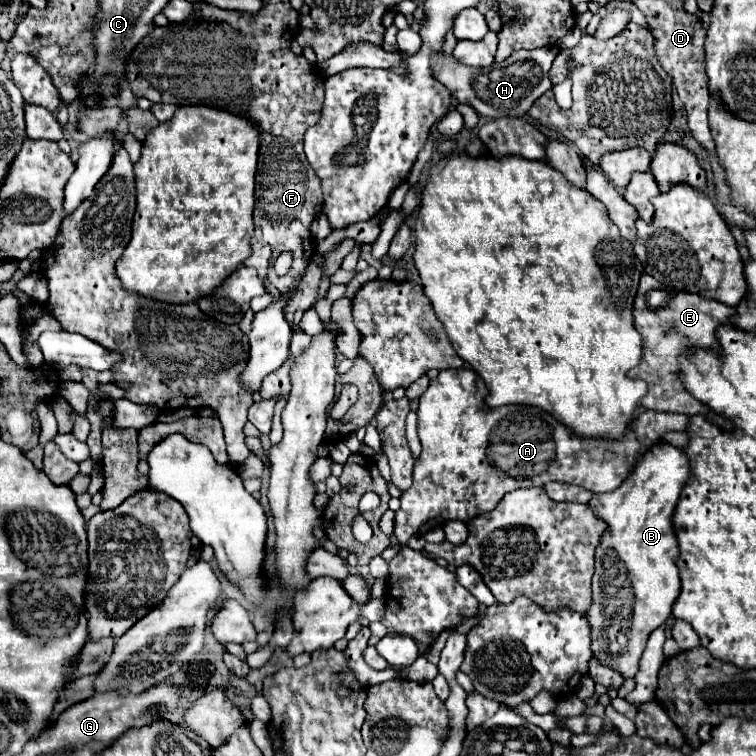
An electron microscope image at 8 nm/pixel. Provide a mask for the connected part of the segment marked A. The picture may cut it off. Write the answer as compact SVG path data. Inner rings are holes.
M446 368L442 370L434 382L430 382L428 390L420 398L418 406L418 436L422 442L422 454L414 466L414 482L400 496L400 510L394 518L394 534L400 544L406 544L416 534L426 534L428 530L442 526L450 520L468 522L474 516L494 510L504 494L516 488L532 488L544 486L546 482L558 480L566 484L584 486L586 490L610 492L628 476L634 462L652 446L658 438L662 438L670 430L688 428L688 414L668 414L644 410L628 428L628 436L622 440L606 440L606 438L578 438L570 434L558 420L554 420L544 410L532 406L504 406L504 408L488 408L484 404L486 396L484 380L470 368Z

